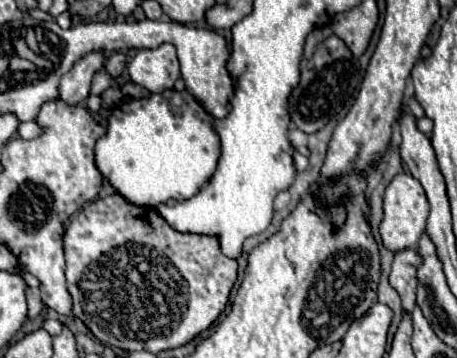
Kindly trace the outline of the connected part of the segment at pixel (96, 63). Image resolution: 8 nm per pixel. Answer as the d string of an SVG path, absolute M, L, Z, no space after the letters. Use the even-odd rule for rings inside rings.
M91 51L85 57L81 57L71 67L71 71L63 75L63 79L59 83L61 99L67 101L67 103L71 103L71 105L83 103L87 99L87 95L89 95L93 75L99 69L103 69L103 63L105 63L103 51Z

